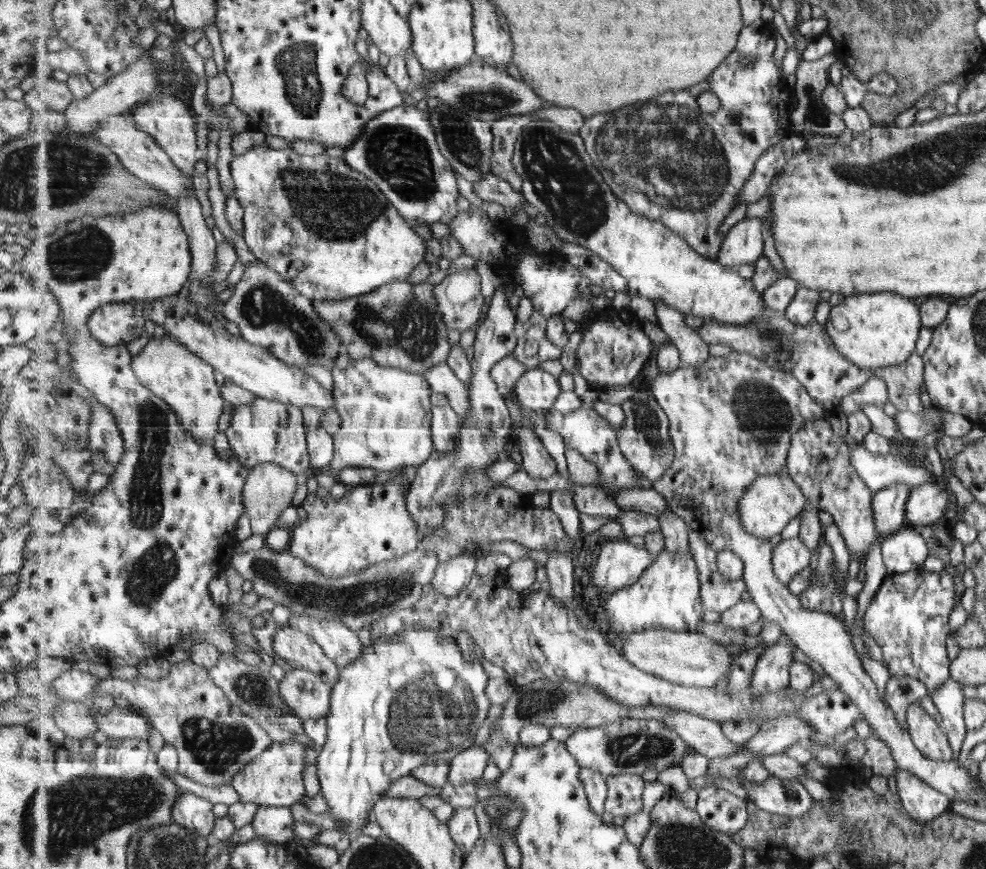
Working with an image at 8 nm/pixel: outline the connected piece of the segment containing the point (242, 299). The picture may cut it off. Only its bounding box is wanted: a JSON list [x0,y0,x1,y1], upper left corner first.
[222,260,344,369]

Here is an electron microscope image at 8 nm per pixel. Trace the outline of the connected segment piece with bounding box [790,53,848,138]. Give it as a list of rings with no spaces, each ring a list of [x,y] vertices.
[[[835,53],[827,54],[817,61],[800,61],[796,69],[795,94],[798,98],[797,104],[794,105],[790,113],[795,131],[810,130],[813,133],[821,134],[823,137],[841,136],[841,132],[848,126],[843,120],[842,115],[831,112],[822,101],[824,88],[830,84],[829,70],[833,64],[837,64],[840,58]]]

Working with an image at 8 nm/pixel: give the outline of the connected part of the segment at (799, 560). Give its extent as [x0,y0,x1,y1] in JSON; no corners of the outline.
[772,537,813,585]

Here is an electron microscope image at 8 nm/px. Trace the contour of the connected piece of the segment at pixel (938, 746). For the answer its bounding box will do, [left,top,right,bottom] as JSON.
[905,702,953,762]

